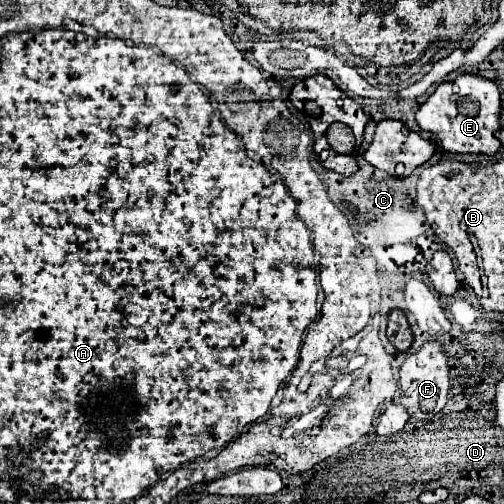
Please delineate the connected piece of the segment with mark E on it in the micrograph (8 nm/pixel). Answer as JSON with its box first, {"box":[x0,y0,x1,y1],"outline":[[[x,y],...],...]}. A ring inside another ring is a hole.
{"box":[416,73,500,155],"outline":[[[460,73],[454,81],[444,81],[436,91],[420,105],[416,123],[422,131],[430,131],[438,137],[444,151],[450,153],[486,153],[494,155],[500,149],[496,131],[500,115],[500,93],[494,81],[478,73]]]}

